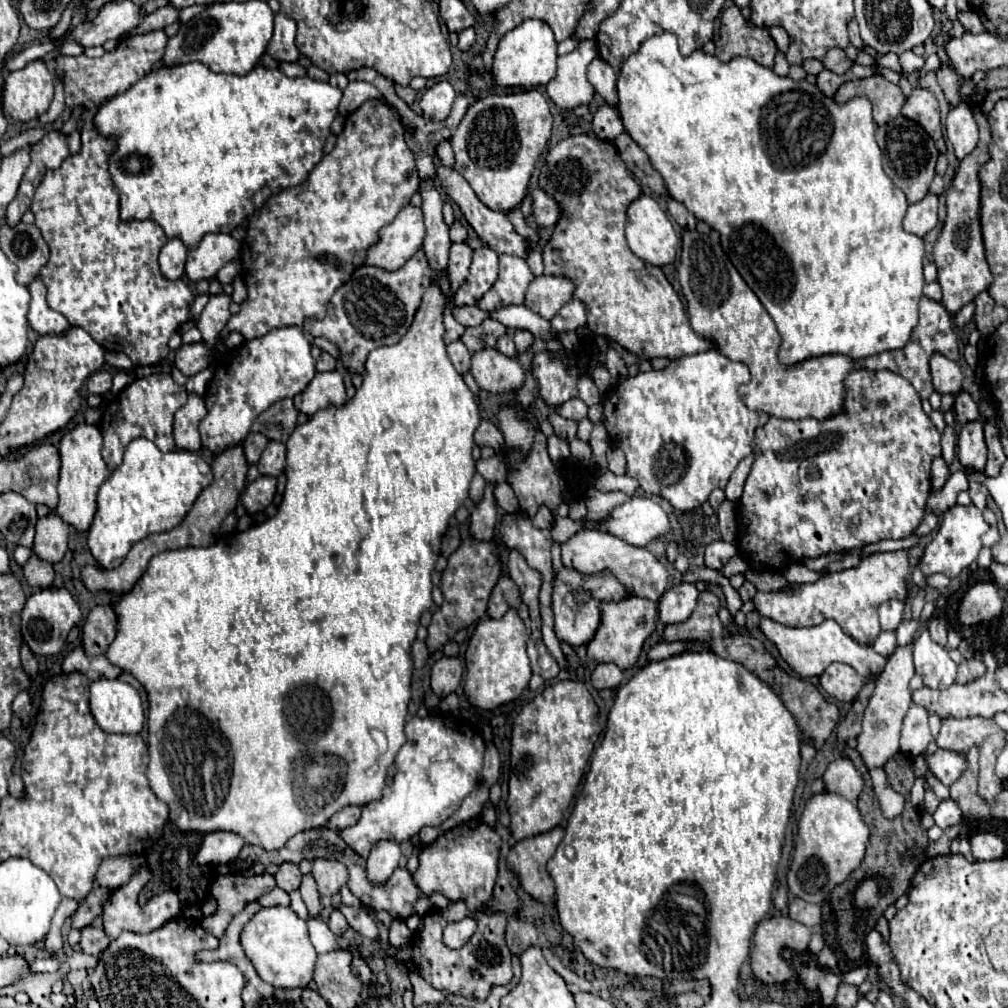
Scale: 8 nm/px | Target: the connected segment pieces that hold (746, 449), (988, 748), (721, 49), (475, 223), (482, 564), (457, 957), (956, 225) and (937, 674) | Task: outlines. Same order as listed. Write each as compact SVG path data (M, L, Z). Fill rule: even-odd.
M717 349L685 355L673 359L665 369L621 379L603 399L603 425L611 443L625 453L625 475L637 479L645 493L667 499L677 511L697 509L713 489L725 489L737 463L753 451L753 433L759 425L757 413L747 409L737 393L737 387L747 381L747 365L727 359Z
M967 717L967 719L943 719L941 731L937 735L937 745L939 749L955 749L955 751L969 751L973 745L981 747L981 771L979 771L979 793L985 799L993 799L1001 791L1001 781L995 775L995 759L1005 747L1005 731L997 727L993 719L983 719L983 717Z
M737 5L729 7L721 17L721 29L715 55L721 61L729 61L737 55L751 57L763 67L773 67L777 45L763 27L749 25Z
M437 159L437 175L439 175L439 179L443 181L443 185L447 187L449 199L459 207L461 215L465 217L465 221L477 231L477 235L479 235L491 249L495 249L497 253L509 253L509 255L523 257L523 259L527 257L527 253L529 253L529 243L527 243L525 237L521 237L521 235L513 229L513 225L511 225L511 221L507 219L505 213L501 213L501 211L491 211L489 207L485 207L485 205L479 201L479 197L475 195L475 191L469 187L469 183L467 183L455 169L443 167L443 165L439 163L439 159Z
M473 537L465 539L459 549L447 559L447 567L441 575L441 591L443 591L443 605L433 613L433 619L427 627L429 635L425 639L429 651L439 651L447 641L455 637L459 629L467 629L475 621L479 621L487 611L489 595L501 575L501 565L493 551L493 545L487 541L477 541Z
M463 901L451 903L447 909L431 909L423 917L425 929L413 937L413 961L417 973L435 989L443 989L447 993L459 993L463 997L475 997L483 1001L491 987L495 985L507 985L513 977L511 971L511 953L505 945L505 925L507 917L505 913L483 913L483 911L469 911ZM463 917L471 917L477 921L475 935L461 947L461 949L449 949L441 941L441 933L447 923L461 921Z
M971 105L975 115L977 115L977 125L981 139L977 147L961 161L955 179L951 183L951 189L947 193L947 219L941 229L939 239L933 245L933 261L939 271L939 285L943 289L943 305L949 313L957 313L963 305L971 303L981 291L985 291L993 275L989 271L989 265L985 261L985 247L983 247L983 237L981 237L981 223L979 223L979 169L983 163L987 163L987 147L991 141L989 133L989 123L987 117L981 115L979 105Z
M927 629L921 633L921 637L915 643L913 659L915 659L915 673L921 675L927 687L945 689L955 683L957 663L949 657L945 647L937 645L929 637Z

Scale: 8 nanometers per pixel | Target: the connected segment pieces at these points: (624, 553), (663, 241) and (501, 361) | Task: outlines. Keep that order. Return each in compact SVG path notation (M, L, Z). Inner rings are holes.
M581 529L577 531L567 543L561 545L563 551L563 565L577 569L579 573L599 573L603 569L609 569L619 583L637 597L645 597L651 601L659 601L659 597L663 595L667 583L669 583L669 573L665 569L665 565L647 549L643 547L633 547L627 545L625 541L597 531L597 529Z
M641 195L637 201L633 201L627 209L627 243L629 249L643 259L647 265L663 267L676 260L677 250L680 247L680 238L673 227L672 222L665 215L665 211L659 207L659 203L653 197Z
M483 349L471 357L471 375L477 385L487 393L511 393L523 385L525 371L523 367L499 353L497 349Z

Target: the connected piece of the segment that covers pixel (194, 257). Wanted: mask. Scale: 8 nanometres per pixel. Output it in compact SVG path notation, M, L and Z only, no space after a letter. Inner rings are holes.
M209 233L201 239L197 249L187 253L185 275L189 281L197 283L201 279L213 279L217 271L239 255L241 243L225 233Z

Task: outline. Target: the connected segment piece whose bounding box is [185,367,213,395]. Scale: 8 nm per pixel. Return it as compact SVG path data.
M207 367L205 371L201 371L201 373L193 375L193 377L189 377L189 381L187 381L185 389L187 389L189 393L203 395L203 393L205 393L205 387L207 387L207 383L209 383L209 379L211 379L211 377L213 377L213 367Z

